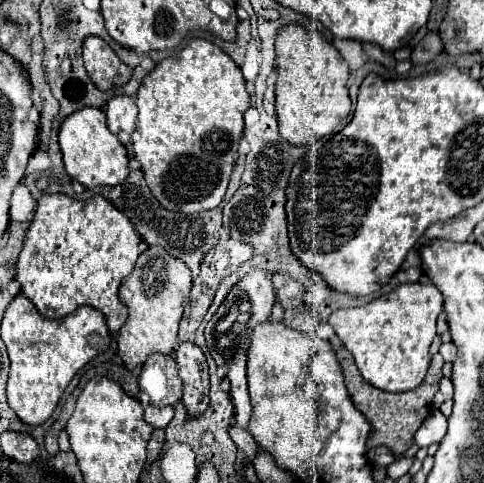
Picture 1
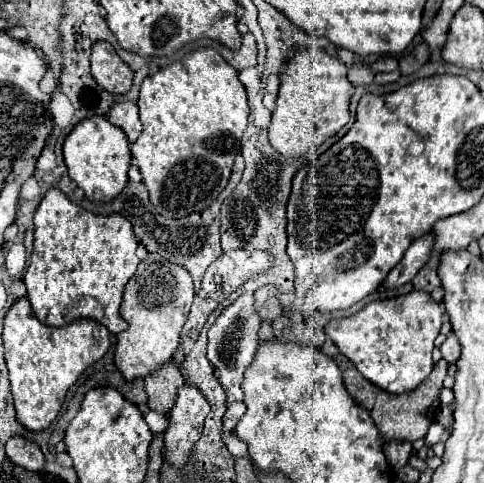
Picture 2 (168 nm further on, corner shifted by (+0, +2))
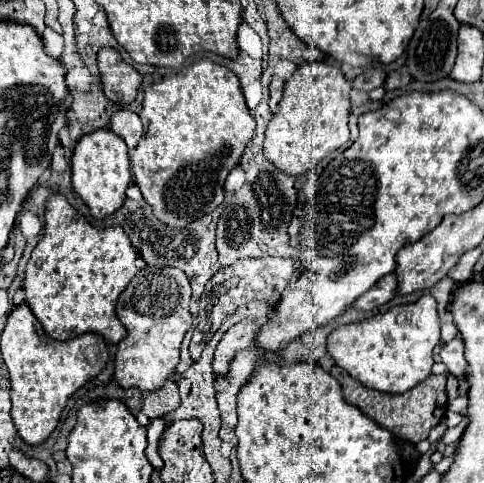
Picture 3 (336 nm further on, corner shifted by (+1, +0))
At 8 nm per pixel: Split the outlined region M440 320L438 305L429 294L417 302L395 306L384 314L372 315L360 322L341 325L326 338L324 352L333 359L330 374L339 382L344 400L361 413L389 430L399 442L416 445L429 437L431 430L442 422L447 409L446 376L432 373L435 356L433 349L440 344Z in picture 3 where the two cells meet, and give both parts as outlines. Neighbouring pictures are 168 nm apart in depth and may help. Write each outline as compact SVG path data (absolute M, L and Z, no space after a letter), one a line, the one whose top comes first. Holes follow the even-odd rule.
M425 294L412 304L397 305L382 315L372 315L366 320L339 326L326 338L324 352L330 354L334 365L340 366L365 388L389 394L404 394L432 373L436 359L433 349L441 343L439 322L437 302L433 296Z
M333 365L330 370L333 378L339 382L342 388L344 400L355 406L361 413L389 430L399 442L416 445L429 437L431 430L442 422L447 409L448 396L446 396L446 376L431 373L423 382L407 390L404 394L389 394L365 388L361 382L352 378L349 373L340 366Z

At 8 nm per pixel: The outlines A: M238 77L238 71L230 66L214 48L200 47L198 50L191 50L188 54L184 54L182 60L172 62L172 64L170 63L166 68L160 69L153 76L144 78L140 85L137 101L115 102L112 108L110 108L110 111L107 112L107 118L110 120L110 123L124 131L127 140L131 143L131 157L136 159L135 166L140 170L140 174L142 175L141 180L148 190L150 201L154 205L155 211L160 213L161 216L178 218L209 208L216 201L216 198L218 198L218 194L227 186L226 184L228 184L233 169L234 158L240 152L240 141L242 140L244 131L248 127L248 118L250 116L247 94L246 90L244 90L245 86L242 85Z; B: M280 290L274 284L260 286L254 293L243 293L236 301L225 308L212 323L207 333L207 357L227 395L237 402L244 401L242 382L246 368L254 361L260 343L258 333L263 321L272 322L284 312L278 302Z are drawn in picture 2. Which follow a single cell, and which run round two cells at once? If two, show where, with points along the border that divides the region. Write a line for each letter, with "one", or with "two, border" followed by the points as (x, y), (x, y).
A: two, border (137, 101), (138, 118), (142, 129), (139, 136), (131, 143)
B: two, border (254, 293), (253, 298), (256, 311), (263, 320)

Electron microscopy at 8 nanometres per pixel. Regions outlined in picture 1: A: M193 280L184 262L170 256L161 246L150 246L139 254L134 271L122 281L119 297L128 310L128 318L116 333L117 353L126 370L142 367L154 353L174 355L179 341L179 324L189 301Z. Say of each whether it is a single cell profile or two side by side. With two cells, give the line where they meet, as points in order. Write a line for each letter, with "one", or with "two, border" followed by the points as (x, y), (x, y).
A: one

